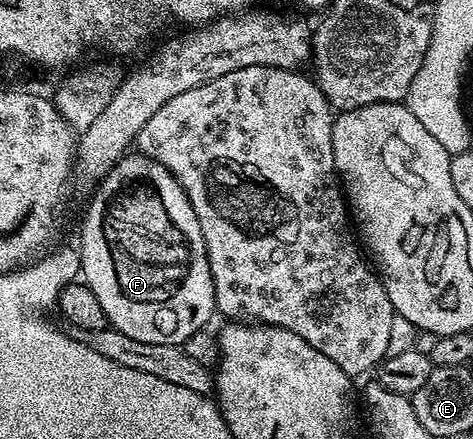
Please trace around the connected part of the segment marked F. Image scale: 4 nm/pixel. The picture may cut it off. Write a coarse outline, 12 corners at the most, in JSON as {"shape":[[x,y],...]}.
{"shape":[[135,151],[99,181],[81,281],[112,329],[182,345],[216,312],[179,180]]}

